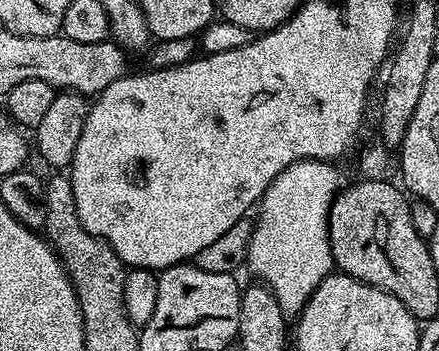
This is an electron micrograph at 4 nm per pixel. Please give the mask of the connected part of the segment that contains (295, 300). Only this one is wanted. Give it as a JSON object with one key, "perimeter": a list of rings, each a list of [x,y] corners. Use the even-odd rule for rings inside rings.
{"perimeter":[[[296,161],[274,179],[256,206],[247,269],[272,293],[286,315],[296,315],[315,287],[334,272],[329,242],[329,212],[339,192],[337,173],[328,161]]]}

